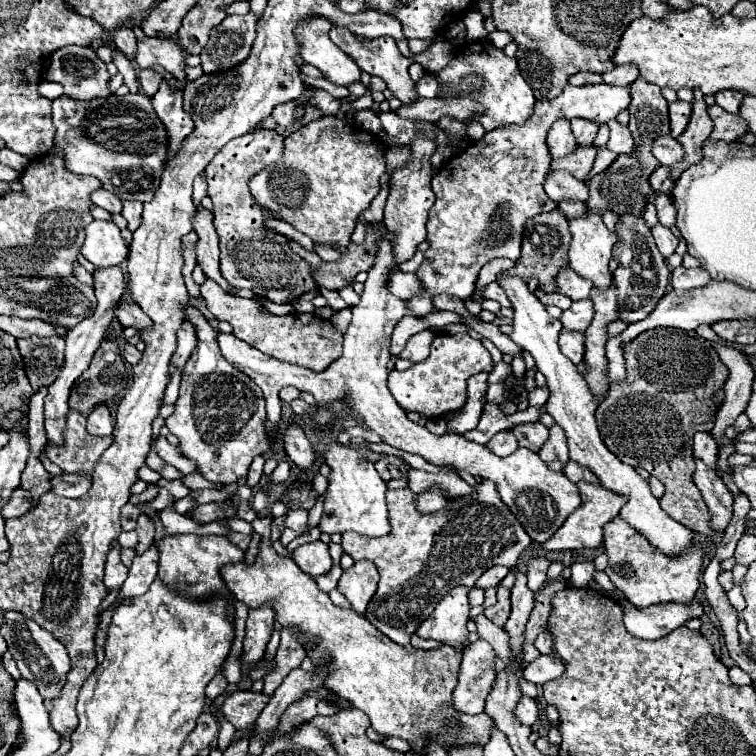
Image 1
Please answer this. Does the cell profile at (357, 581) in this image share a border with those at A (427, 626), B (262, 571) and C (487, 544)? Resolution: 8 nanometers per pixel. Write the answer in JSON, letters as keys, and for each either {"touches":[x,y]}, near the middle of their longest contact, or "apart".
{"A":"apart","B":{"touches":[356,611]},"C":{"touches":[378,580]}}

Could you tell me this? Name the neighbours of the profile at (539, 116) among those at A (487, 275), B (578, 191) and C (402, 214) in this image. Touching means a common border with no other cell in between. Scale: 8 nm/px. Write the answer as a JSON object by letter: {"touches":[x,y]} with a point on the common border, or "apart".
{"A":{"touches":[483,265]},"B":{"touches":[545,191]},"C":{"touches":[430,209]}}

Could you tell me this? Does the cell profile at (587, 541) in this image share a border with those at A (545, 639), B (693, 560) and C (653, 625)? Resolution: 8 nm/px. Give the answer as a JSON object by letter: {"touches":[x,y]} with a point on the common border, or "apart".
{"A":"apart","B":{"touches":[604,525]},"C":"apart"}

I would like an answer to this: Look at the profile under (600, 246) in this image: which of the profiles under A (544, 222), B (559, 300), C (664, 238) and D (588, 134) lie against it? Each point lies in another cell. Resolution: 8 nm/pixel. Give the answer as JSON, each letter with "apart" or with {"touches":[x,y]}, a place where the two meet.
{"A":{"touches":[570,241]},"B":"apart","C":"apart","D":"apart"}

